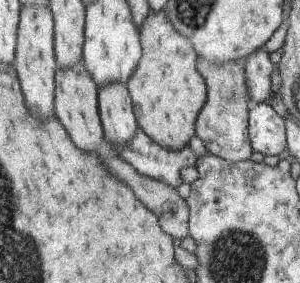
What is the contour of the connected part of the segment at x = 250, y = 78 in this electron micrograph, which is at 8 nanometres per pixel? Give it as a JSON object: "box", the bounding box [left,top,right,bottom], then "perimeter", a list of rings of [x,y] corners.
{"box":[245,48,276,104],"perimeter":[[[262,48],[245,59],[248,65],[246,83],[248,83],[248,93],[252,103],[262,104],[269,101],[276,90],[272,85],[272,71],[276,64],[270,61],[269,54],[265,48]]]}

